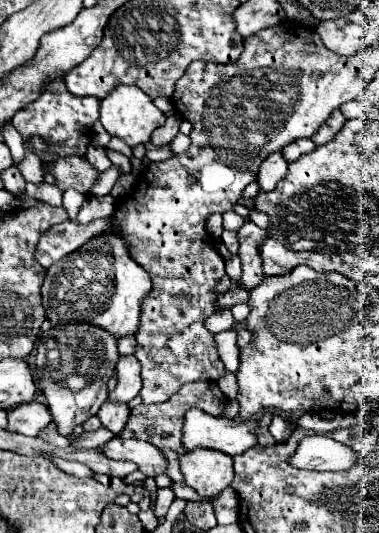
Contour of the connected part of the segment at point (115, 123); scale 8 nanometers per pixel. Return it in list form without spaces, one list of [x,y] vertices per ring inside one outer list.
[[[120,85],[120,87],[112,89],[112,93],[100,103],[100,121],[112,137],[122,139],[128,147],[136,147],[136,145],[148,143],[152,137],[152,131],[162,127],[166,117],[144,91],[140,91],[136,87]]]

